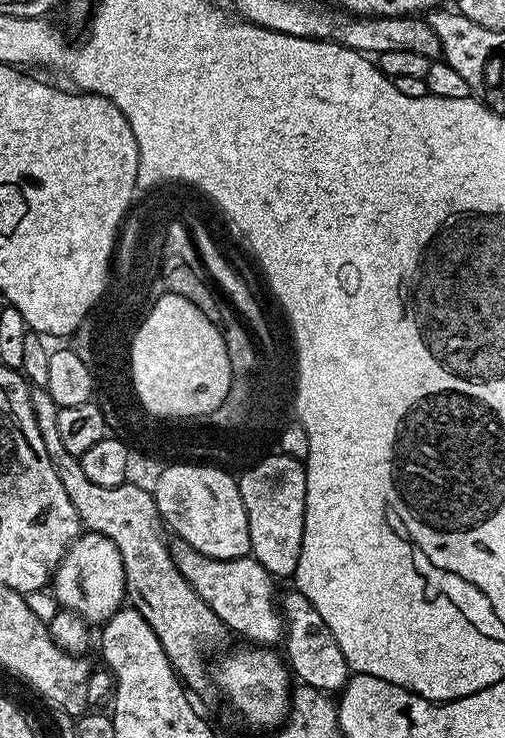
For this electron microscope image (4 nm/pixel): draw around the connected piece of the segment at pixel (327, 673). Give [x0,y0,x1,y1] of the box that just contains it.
[278,590,350,693]

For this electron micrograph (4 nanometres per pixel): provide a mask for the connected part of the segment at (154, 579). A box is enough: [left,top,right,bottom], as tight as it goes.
[30,387,230,693]

